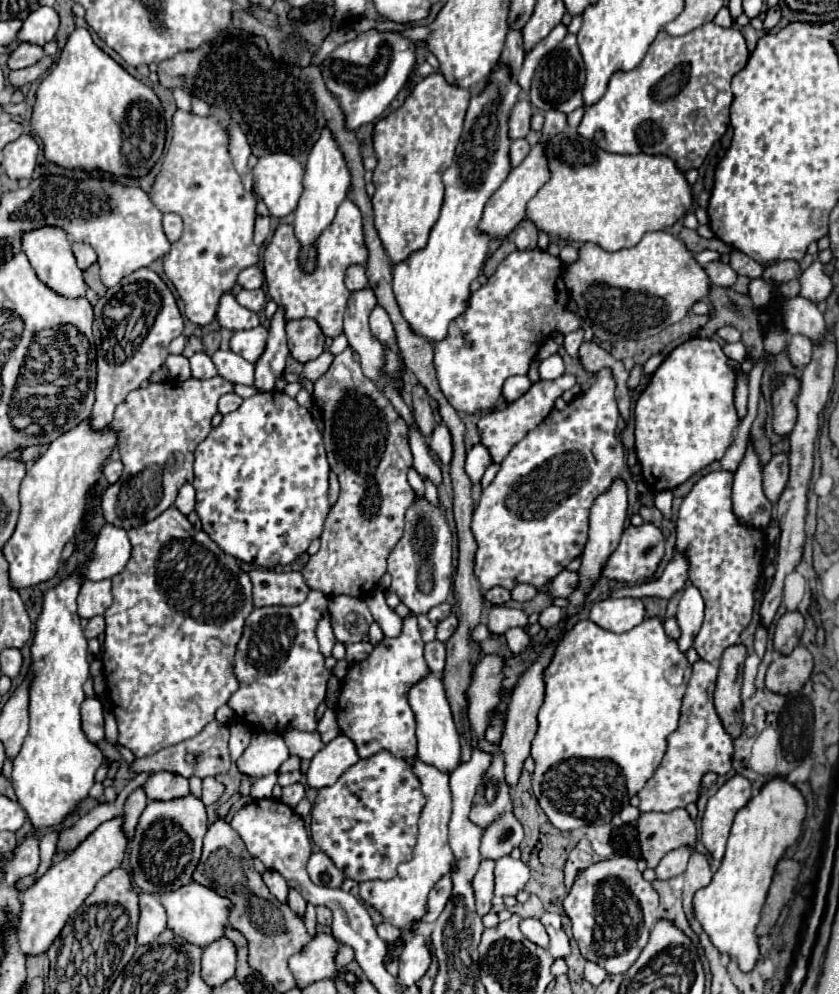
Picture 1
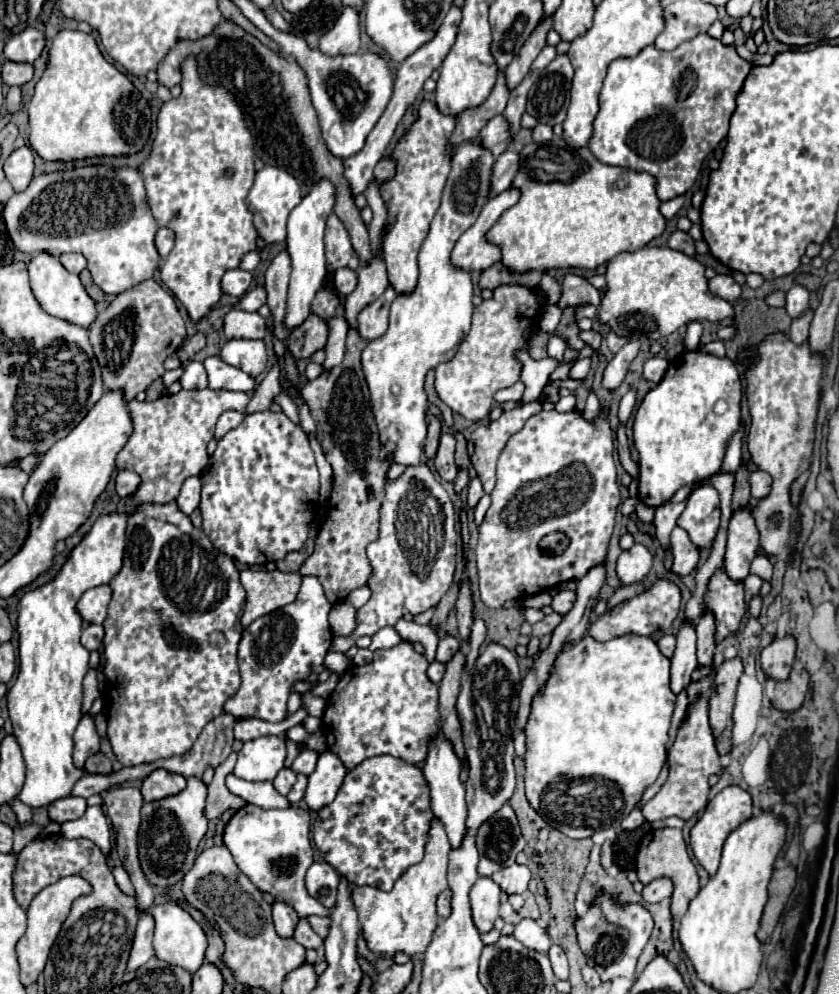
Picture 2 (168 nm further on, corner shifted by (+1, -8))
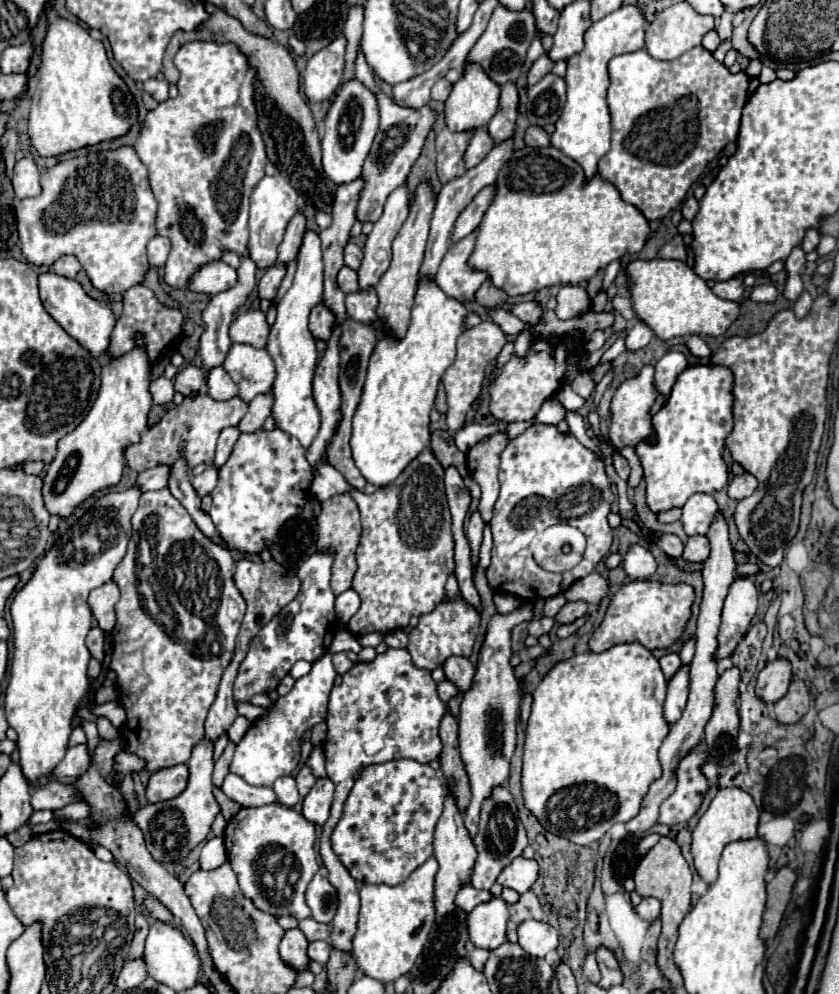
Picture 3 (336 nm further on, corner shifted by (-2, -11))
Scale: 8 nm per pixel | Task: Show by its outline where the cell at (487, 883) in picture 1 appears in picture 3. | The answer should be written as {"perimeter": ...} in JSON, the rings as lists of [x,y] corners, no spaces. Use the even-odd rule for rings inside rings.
{"perimeter":[[[493,897],[491,901],[479,903],[467,915],[469,939],[475,947],[483,947],[493,951],[501,943],[507,941],[505,925],[509,919],[509,905],[501,897]]]}

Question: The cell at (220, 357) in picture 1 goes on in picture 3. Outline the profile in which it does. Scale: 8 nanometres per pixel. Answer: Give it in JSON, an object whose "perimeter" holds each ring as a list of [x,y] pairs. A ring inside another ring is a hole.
{"perimeter":[[[213,367],[209,369],[209,375],[207,375],[207,383],[209,383],[209,395],[217,401],[225,401],[225,399],[231,399],[239,393],[239,387],[237,383],[227,375],[227,371],[223,367]]]}

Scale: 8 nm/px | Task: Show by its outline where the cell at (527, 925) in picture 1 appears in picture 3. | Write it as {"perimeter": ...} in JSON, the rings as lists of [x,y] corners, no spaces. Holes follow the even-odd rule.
{"perimeter":[[[529,919],[527,923],[521,923],[519,929],[519,945],[533,957],[545,957],[549,951],[557,949],[557,931],[541,921]]]}

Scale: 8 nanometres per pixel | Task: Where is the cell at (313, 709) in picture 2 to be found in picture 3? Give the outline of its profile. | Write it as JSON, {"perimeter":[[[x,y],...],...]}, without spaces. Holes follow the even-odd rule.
{"perimeter":[[[331,653],[323,655],[313,663],[309,675],[297,679],[295,687],[277,701],[277,707],[271,709],[267,719],[255,721],[241,743],[235,749],[235,757],[231,763],[231,773],[245,779],[249,785],[265,785],[271,787],[275,779],[291,775],[301,757],[301,739],[303,733],[309,731],[313,725],[325,721],[327,717],[327,703],[329,691],[337,677],[337,671],[331,661]]]}

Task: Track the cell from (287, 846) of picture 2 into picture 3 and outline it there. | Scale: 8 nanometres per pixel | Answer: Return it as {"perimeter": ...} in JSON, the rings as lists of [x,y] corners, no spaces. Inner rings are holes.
{"perimeter":[[[281,803],[241,809],[227,823],[225,847],[241,891],[261,911],[269,915],[291,915],[295,919],[311,917],[311,909],[305,903],[305,889],[321,867],[315,855],[315,823]]]}

